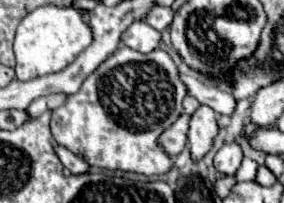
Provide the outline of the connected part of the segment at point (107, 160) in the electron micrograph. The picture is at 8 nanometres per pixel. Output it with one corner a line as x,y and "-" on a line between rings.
120,48
84,80
80,92
72,94
64,106
54,110
50,122
52,136
58,146
84,158
90,166
146,176
164,174
172,168
172,160
156,144
156,136
180,116
184,96
178,66
168,52
156,48
140,54
130,48

